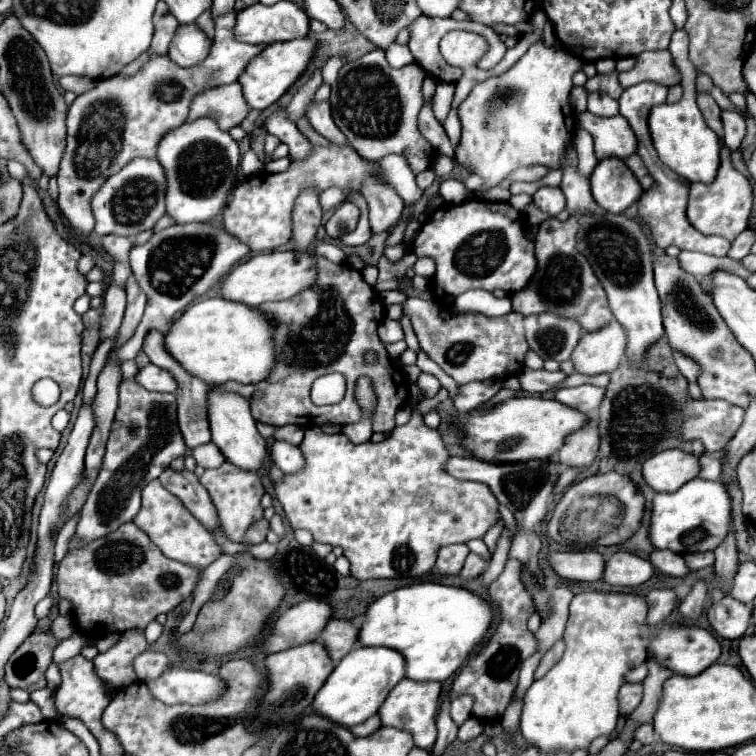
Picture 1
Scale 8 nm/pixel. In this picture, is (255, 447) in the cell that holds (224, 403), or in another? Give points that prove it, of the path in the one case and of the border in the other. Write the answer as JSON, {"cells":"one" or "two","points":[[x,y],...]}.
{"cells":"one","points":[[247,435]]}

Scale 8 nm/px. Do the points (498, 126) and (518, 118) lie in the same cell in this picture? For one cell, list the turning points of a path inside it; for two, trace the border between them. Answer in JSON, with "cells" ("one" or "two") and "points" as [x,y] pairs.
{"cells":"one","points":[[505,115]]}

